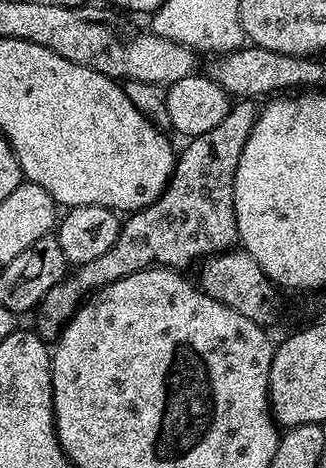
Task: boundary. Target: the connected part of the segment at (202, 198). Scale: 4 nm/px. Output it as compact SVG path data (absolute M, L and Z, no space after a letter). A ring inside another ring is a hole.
M234 101L223 118L223 124L215 124L211 132L188 139L184 143L185 151L176 155L173 174L164 192L149 206L132 211L124 219L115 244L111 244L103 256L66 273L61 282L47 292L35 311L36 333L46 340L56 339L61 327L73 317L86 295L94 290L102 290L123 276L131 276L131 272L149 270L152 266L185 272L192 262L197 264L224 250L234 249L239 239L233 177L239 168L239 156L243 156L243 144L247 144L251 136L258 113L256 101Z

